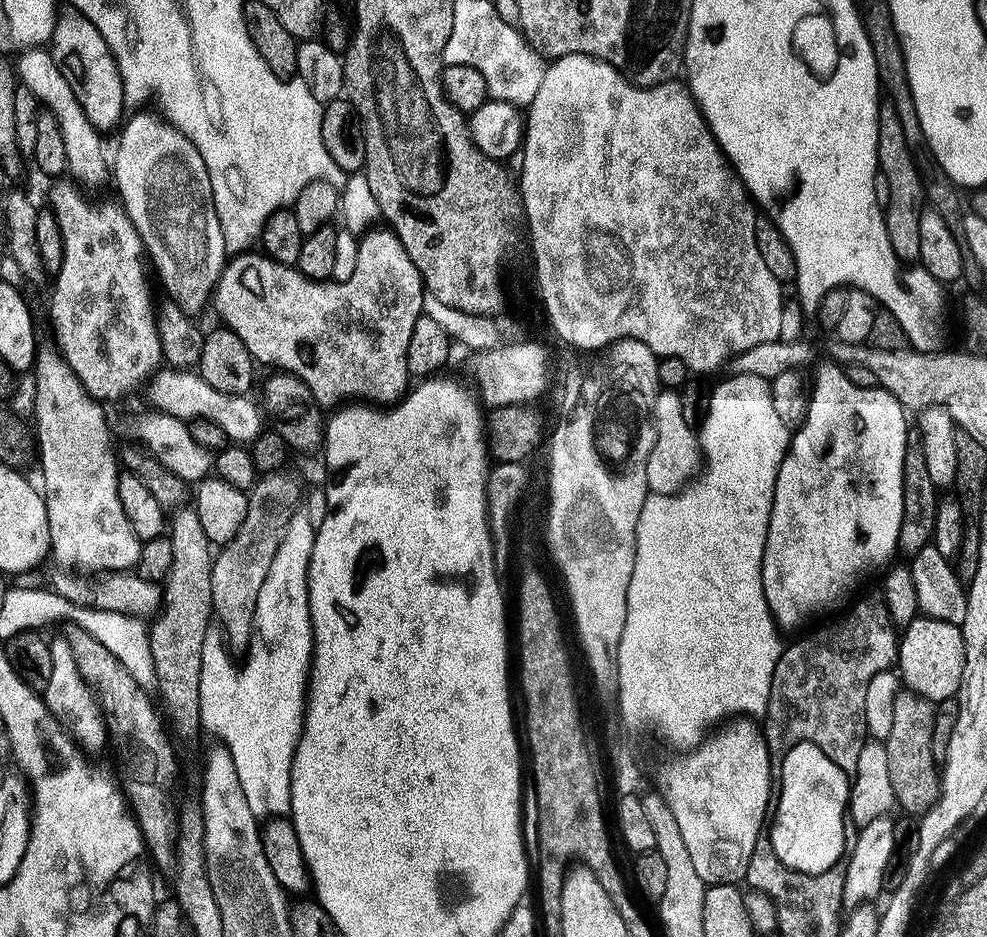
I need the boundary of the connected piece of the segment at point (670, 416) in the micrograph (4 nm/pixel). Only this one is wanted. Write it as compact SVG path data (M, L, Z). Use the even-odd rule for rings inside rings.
M667 388L661 389L654 402L652 419L655 422L656 438L646 466L647 486L653 495L671 496L701 471L703 449L700 447L697 431L693 425L686 422L682 414L680 395L675 389L673 391Z

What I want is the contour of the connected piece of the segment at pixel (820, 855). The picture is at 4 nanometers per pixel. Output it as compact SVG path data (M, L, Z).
M809 740L796 743L787 752L778 766L778 791L768 828L780 863L795 872L816 876L845 855L843 822L850 792L849 775Z

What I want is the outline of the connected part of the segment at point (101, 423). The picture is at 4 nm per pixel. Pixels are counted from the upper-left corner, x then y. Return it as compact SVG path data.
M41 347L37 351L32 374L36 376L34 438L40 442L40 468L44 471L42 495L45 514L48 516L51 555L53 553L62 563L70 564L66 566L75 566L88 574L135 569L142 542L134 534L130 522L126 522L122 502L118 502L120 472L114 446L112 450L112 436L108 433L108 420L103 410L105 407L82 387L59 351L49 348Z

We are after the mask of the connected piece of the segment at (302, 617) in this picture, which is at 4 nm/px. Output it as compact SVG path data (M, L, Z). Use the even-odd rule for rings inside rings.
M297 510L292 517L288 519L288 524L280 532L280 545L270 562L270 570L266 574L266 582L262 582L262 590L258 590L258 600L256 609L252 618L253 634L250 643L247 645L248 661L245 662L244 668L234 666L227 660L229 655L227 645L218 640L212 641L212 638L206 638L203 642L203 650L200 658L199 674L199 714L200 725L203 731L216 736L217 740L223 747L228 749L234 760L234 766L238 770L239 782L242 785L243 793L246 796L246 802L250 805L250 810L256 815L257 819L264 820L267 818L280 818L291 813L291 796L292 796L292 759L296 753L296 747L300 741L300 735L304 729L304 706L308 698L308 669L312 667L312 619L310 618L310 606L308 605L308 567L310 558L314 550L316 541L316 528L310 526L310 518L306 518L303 510ZM252 760L265 760L266 763L272 764L267 768L266 765L260 764L255 768Z

